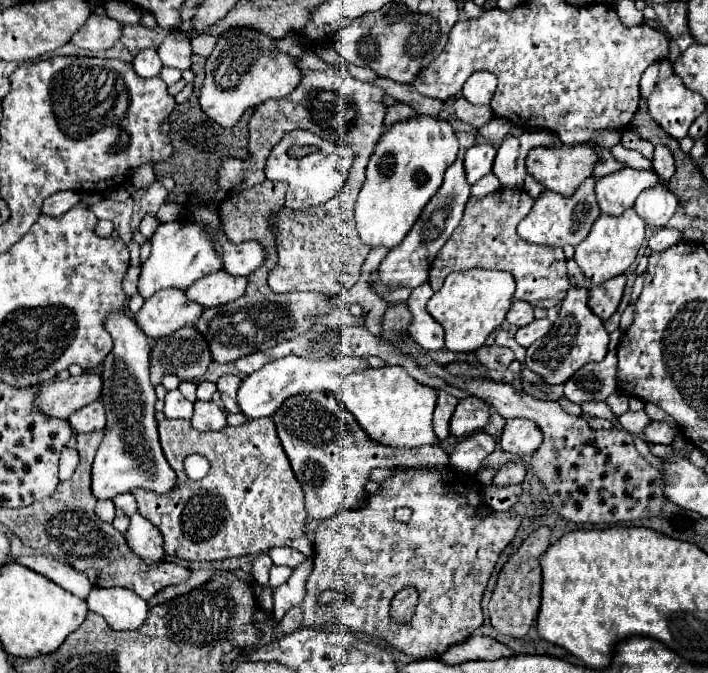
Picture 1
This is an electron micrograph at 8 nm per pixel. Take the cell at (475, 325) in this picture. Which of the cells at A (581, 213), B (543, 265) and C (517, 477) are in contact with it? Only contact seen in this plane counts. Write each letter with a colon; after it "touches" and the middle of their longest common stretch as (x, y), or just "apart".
A: apart
B: touches (483, 268)
C: apart

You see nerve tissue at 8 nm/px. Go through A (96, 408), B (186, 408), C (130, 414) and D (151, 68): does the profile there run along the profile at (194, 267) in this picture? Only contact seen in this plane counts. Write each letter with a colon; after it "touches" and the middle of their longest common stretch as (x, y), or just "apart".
A: apart
B: apart
C: apart
D: apart

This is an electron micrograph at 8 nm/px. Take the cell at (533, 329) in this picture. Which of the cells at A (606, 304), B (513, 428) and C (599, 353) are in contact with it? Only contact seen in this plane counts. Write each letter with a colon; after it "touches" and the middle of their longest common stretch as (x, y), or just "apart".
A: apart
B: apart
C: touches (541, 337)

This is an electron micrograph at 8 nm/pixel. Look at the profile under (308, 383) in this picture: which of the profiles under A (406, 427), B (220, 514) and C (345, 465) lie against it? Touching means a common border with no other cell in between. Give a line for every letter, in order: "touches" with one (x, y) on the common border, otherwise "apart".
A: touches (342, 384)
B: touches (260, 417)
C: touches (300, 392)

